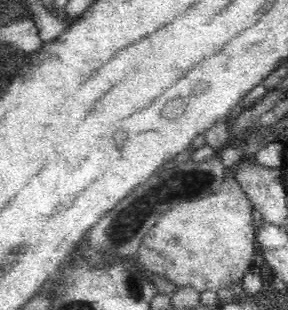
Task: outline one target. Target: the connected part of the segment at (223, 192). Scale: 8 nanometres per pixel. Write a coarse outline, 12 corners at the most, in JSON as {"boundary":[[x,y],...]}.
{"boundary":[[234,178],[166,211],[137,261],[196,291],[257,262],[254,205]]}

